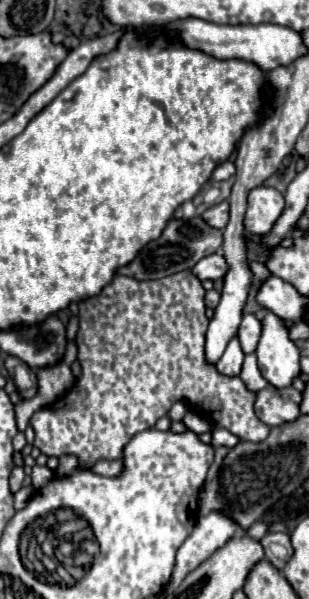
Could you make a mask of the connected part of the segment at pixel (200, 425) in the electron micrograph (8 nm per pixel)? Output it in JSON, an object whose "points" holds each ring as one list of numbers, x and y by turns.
{"points":[[188,412,184,418,182,418,182,422,184,422,184,426,186,428,190,428,192,432,196,432,196,434,202,434,202,432,208,432,208,424,206,424,206,420,204,418,200,418,196,412]]}

